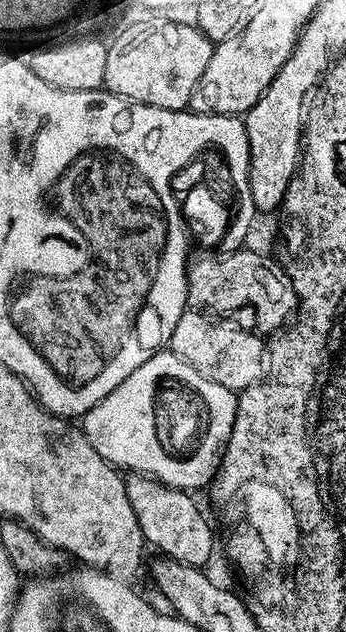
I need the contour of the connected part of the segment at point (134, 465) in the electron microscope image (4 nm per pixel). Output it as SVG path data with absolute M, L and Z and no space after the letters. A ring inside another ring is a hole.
M169 349L157 351L152 358L144 361L132 377L124 377L104 401L81 416L80 430L88 437L92 449L104 457L104 461L115 469L123 469L130 473L148 475L152 479L159 479L164 485L174 487L178 491L190 492L190 485L202 486L206 477L184 477L186 473L180 471L180 465L166 457L166 453L160 449L160 439L154 435L154 417L152 417L152 403L166 403L166 391L176 393L174 401L178 401L178 393L184 393L184 389L196 389L208 405L212 405L212 411L226 411L226 407L232 409L232 405L238 404L238 396L235 392L224 389L224 385L216 385L216 381L208 381L208 377L200 377L192 365L180 361Z

